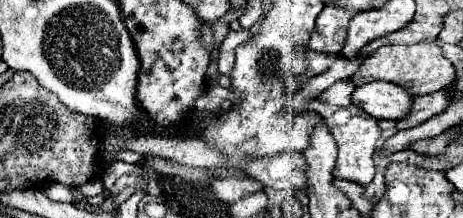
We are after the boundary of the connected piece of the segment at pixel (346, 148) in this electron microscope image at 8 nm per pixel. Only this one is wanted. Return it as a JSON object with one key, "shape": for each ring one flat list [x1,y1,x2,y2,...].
{"shape":[[314,100,310,104,310,108,314,108,318,114,322,114,322,118,326,118,332,136,336,138,338,144,338,158,336,158,336,166,334,166,334,178,346,178,358,184,370,184,374,178,374,144,380,138,382,130,378,126,378,120,374,116,368,116,366,112,360,112,360,108,356,106,334,108,332,104,322,104,318,100]]}

